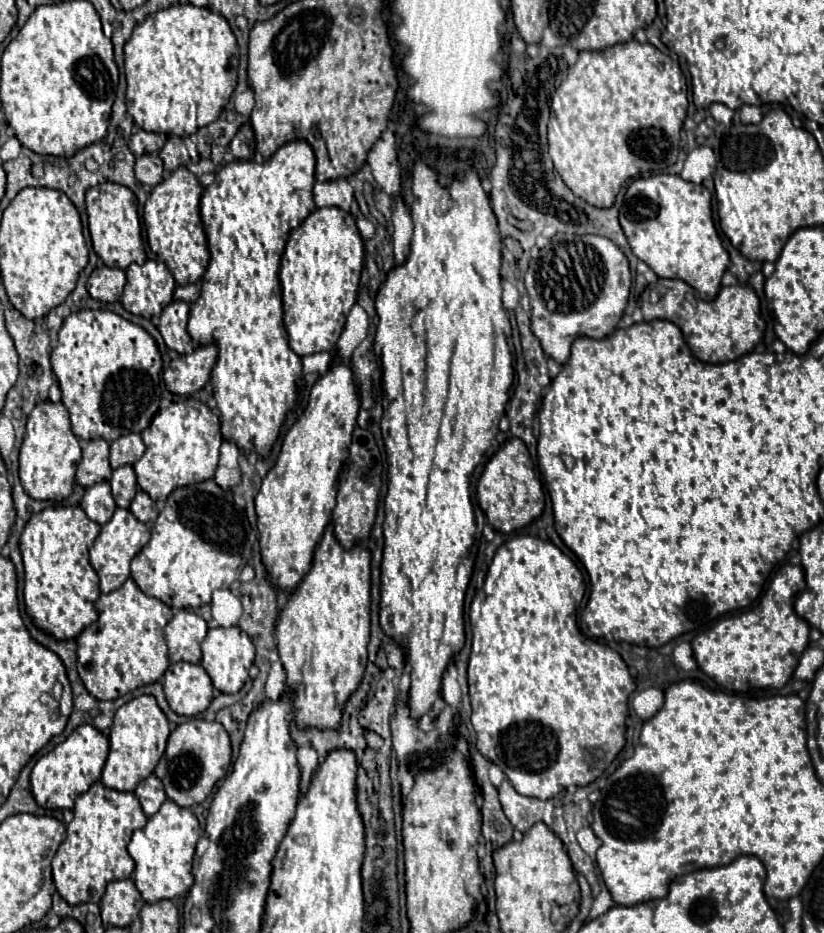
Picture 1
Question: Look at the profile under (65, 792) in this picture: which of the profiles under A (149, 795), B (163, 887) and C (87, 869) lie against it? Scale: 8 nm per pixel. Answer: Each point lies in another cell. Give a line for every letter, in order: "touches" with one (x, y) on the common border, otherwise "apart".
A: apart
B: apart
C: touches (82, 793)

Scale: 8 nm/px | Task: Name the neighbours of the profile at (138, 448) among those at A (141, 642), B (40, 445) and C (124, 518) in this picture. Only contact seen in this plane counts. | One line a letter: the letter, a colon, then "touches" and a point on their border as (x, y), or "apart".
A: apart
B: apart
C: apart

